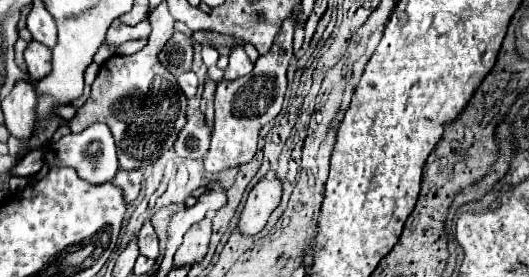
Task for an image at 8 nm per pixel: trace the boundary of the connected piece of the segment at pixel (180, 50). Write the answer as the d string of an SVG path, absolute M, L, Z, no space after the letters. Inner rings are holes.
M175 31L171 41L167 41L163 51L159 53L159 61L175 77L181 75L183 71L189 71L191 69L191 61L193 61L193 43L191 43L191 39L185 37L183 33Z

